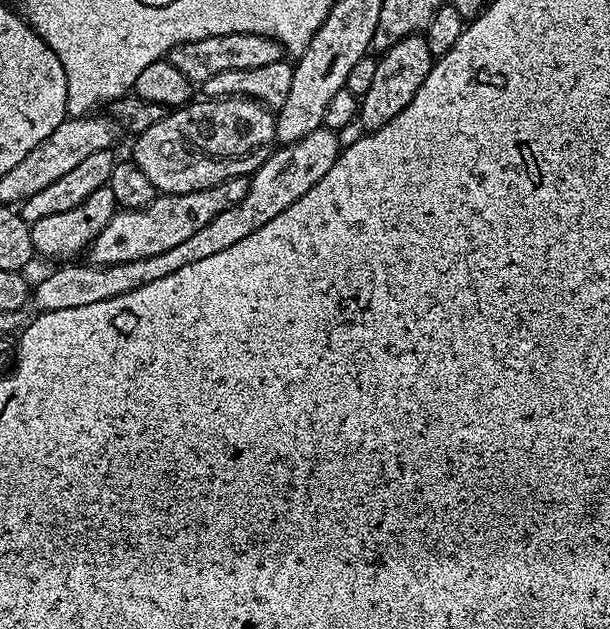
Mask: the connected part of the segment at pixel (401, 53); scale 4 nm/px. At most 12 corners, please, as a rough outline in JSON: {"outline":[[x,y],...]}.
{"outline":[[407,36],[376,61],[361,129],[386,126],[418,94],[434,57]]}

